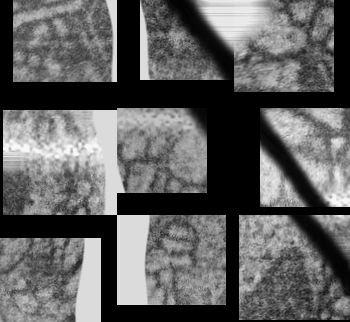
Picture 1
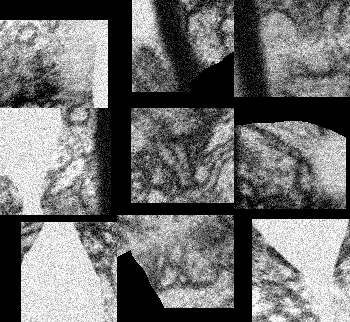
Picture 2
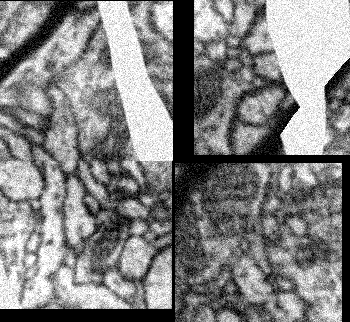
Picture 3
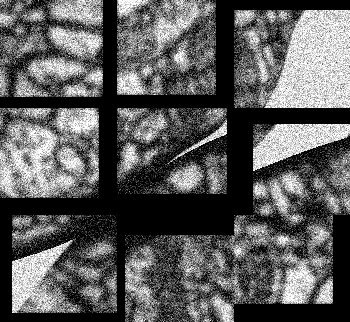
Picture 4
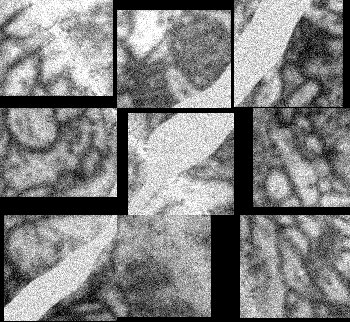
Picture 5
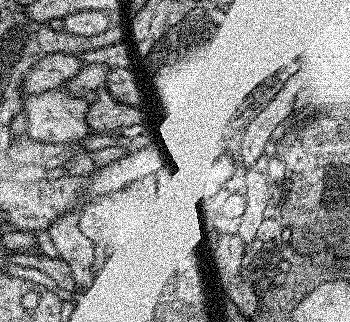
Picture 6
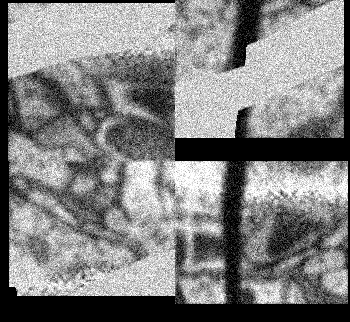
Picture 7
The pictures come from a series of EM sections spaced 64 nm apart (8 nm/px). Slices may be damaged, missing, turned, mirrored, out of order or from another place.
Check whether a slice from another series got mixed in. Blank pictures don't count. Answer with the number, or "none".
7

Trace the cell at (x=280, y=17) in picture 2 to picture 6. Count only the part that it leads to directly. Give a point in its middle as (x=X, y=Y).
(x=85, y=23)

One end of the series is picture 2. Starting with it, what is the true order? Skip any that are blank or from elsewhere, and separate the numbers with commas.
2, 4, 3, 5, 6, 1

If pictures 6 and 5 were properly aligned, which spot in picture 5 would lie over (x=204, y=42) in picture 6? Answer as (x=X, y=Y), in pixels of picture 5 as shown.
(x=201, y=41)

